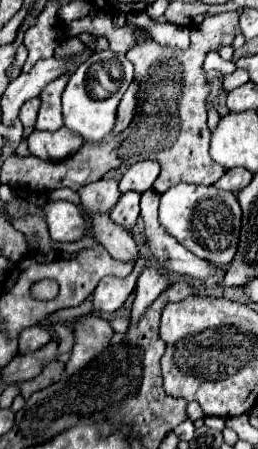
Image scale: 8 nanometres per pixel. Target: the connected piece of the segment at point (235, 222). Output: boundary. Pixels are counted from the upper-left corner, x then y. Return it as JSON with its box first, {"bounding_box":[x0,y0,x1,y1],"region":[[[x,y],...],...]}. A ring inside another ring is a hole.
{"bounding_box":[160,184,242,266],"region":[[[176,184],[160,196],[160,224],[174,236],[184,248],[188,248],[198,258],[208,258],[212,264],[226,266],[234,260],[238,250],[242,210],[234,194],[226,190],[216,190],[214,186],[194,186]]]}

